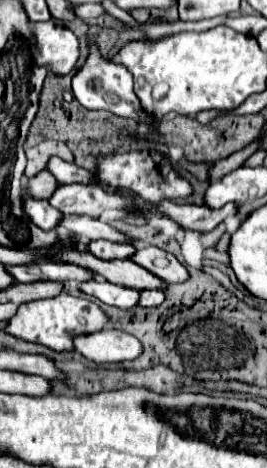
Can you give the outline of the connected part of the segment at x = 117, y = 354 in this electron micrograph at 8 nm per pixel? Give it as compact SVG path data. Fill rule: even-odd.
M105 328L101 332L75 338L75 350L97 364L115 364L139 358L143 344L127 332Z

